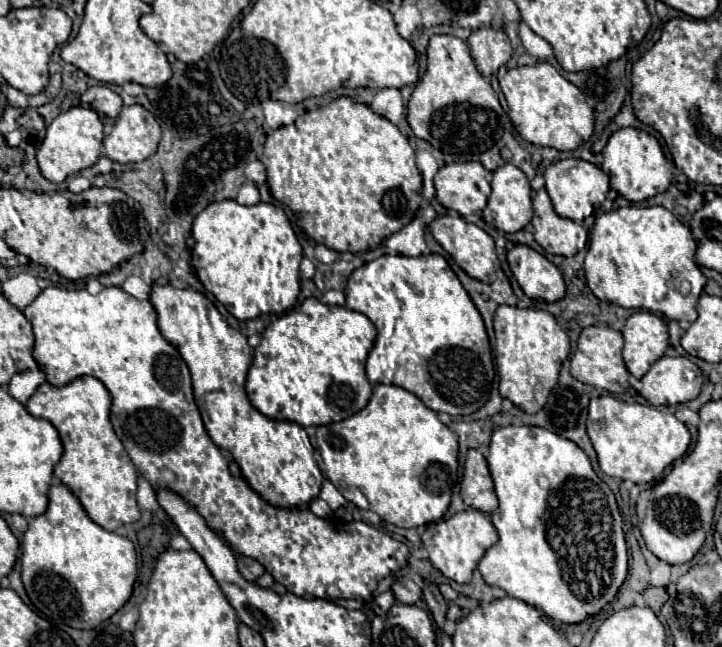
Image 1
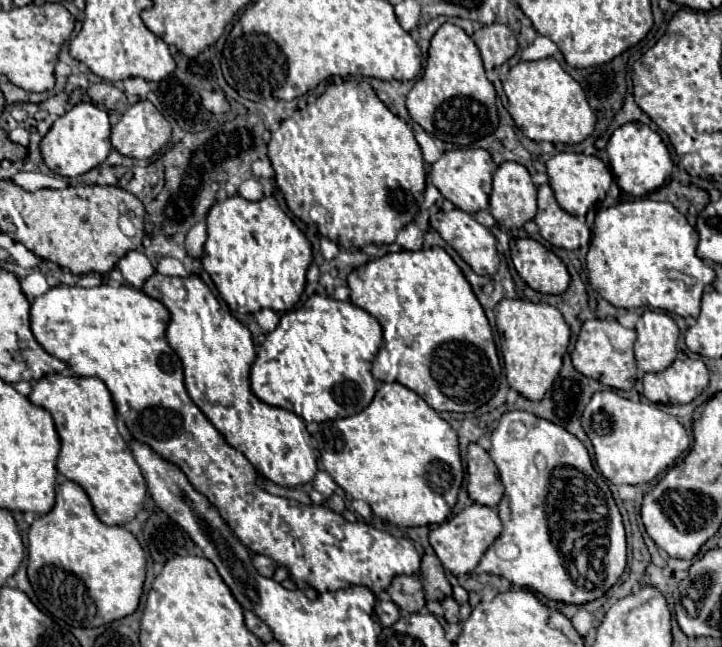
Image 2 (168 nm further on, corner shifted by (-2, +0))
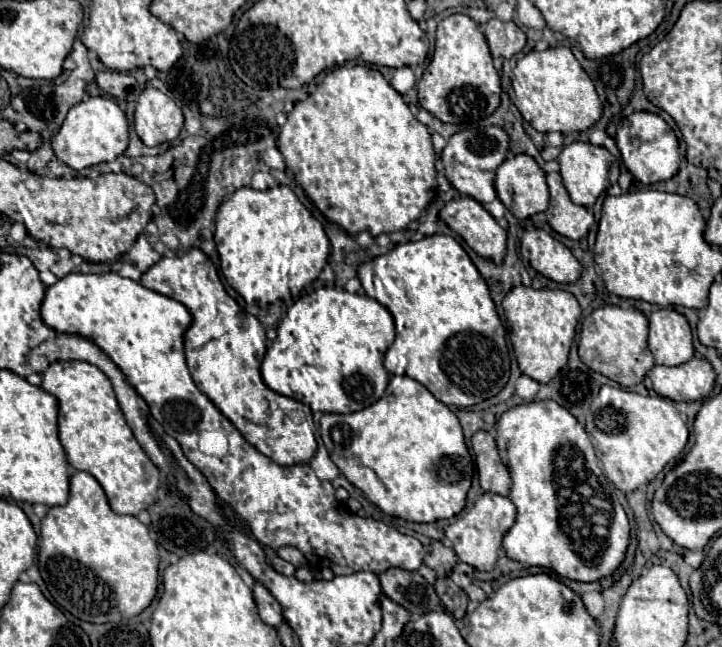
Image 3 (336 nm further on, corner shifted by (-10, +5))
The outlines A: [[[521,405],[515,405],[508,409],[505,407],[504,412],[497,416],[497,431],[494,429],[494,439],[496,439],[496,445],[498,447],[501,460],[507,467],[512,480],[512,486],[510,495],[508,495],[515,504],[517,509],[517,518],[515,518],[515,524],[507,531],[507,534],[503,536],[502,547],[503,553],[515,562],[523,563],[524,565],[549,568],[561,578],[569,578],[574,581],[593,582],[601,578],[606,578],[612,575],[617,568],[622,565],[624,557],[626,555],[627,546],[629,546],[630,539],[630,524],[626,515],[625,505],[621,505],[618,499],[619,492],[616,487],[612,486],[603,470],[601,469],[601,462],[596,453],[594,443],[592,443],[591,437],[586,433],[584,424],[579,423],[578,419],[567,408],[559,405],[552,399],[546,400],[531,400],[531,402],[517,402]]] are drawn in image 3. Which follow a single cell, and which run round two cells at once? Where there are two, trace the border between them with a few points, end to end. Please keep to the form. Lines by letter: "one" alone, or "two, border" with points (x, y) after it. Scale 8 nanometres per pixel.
A: one

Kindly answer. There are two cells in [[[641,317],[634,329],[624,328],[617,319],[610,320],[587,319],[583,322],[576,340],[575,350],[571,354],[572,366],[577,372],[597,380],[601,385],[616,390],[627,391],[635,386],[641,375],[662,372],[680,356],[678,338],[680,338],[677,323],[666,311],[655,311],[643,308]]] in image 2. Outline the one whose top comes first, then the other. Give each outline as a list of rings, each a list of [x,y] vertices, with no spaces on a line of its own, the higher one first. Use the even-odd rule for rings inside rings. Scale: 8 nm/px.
[[[643,308],[641,317],[635,324],[637,338],[634,342],[634,355],[636,366],[641,375],[647,373],[662,372],[680,356],[678,351],[678,338],[680,338],[677,323],[673,321],[672,315],[666,311],[655,311]]]
[[[610,317],[610,320],[600,320],[600,318],[590,318],[583,322],[574,346],[575,350],[571,354],[572,366],[583,376],[599,381],[601,385],[616,390],[631,390],[635,382],[641,378],[634,355],[637,333],[634,329],[624,328],[613,317]]]

